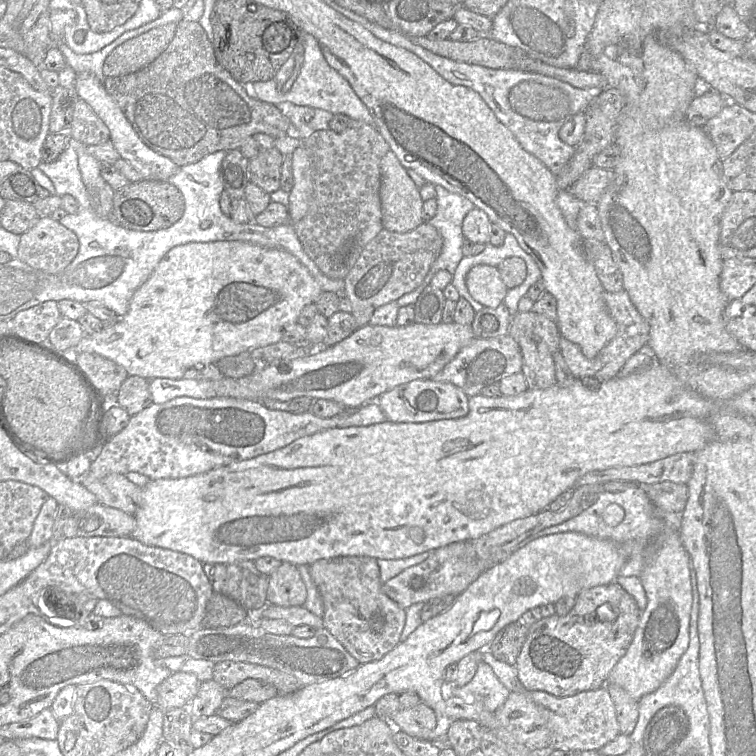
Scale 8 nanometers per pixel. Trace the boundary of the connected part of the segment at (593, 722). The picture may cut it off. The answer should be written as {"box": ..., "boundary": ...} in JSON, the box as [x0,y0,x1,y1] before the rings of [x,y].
{"box":[512,684,620,754],"boundary":[[[520,684],[518,691],[512,692],[523,692],[545,714],[551,733],[551,750],[566,750],[574,754],[598,751],[620,733],[615,705],[606,687],[582,691],[568,697],[556,697],[538,690],[528,691]]]}

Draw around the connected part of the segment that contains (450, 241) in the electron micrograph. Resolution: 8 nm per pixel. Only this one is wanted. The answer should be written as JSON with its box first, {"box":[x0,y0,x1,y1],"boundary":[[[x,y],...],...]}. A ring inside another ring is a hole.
{"box":[407,169,476,290],"boundary":[[[407,169],[407,173],[418,186],[419,193],[423,201],[435,198],[437,202],[437,211],[435,216],[428,222],[439,231],[443,238],[442,250],[422,281],[424,290],[428,285],[430,285],[432,278],[439,270],[444,269],[449,271],[452,275],[454,274],[460,260],[464,257],[462,253],[462,244],[464,241],[464,236],[462,233],[463,219],[465,218],[466,214],[476,206],[468,199],[456,193],[450,192],[440,185],[433,185],[426,182],[424,178],[422,178],[416,171],[412,169]]]}

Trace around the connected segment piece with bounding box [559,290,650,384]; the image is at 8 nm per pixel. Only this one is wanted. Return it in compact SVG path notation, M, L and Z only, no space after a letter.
M625 290L615 293L605 291L604 300L611 317L616 322L617 332L614 338L607 343L595 358L587 358L577 344L560 336L559 349L572 377L581 379L585 384L591 384L591 382L602 383L616 377L632 355L643 348L647 348L645 345L650 337L648 322L639 313Z

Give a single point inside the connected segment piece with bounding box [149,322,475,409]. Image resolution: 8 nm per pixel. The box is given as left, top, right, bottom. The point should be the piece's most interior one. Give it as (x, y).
(374, 359)

